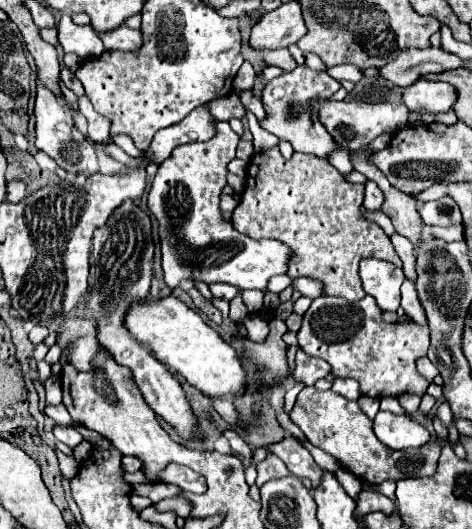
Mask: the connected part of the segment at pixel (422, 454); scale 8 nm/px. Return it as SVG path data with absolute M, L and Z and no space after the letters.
M304 387L292 409L292 421L304 431L306 439L334 455L344 469L354 473L366 483L382 483L384 479L404 479L404 477L424 477L436 471L436 461L440 457L438 439L432 437L432 447L418 447L406 451L392 451L380 445L372 433L372 421L360 411L356 401L350 401L332 391L316 391L314 387Z

